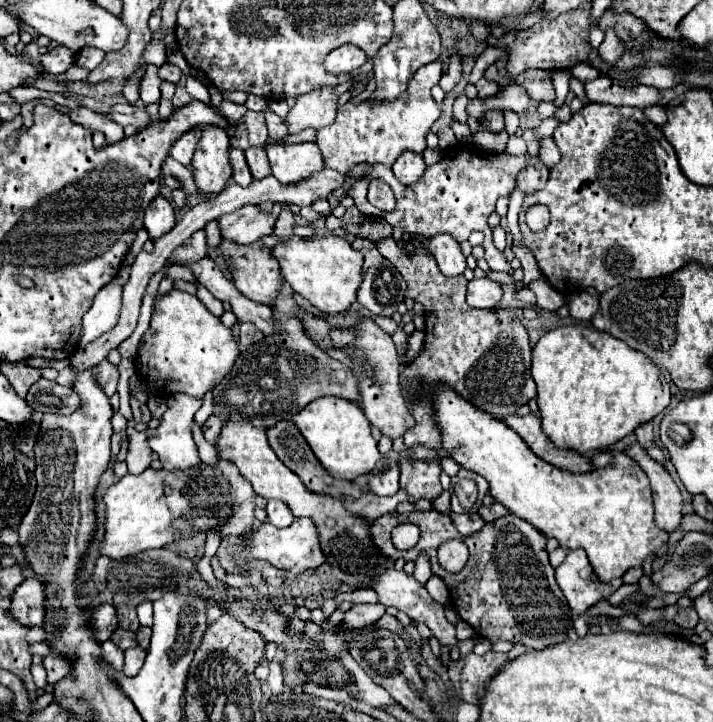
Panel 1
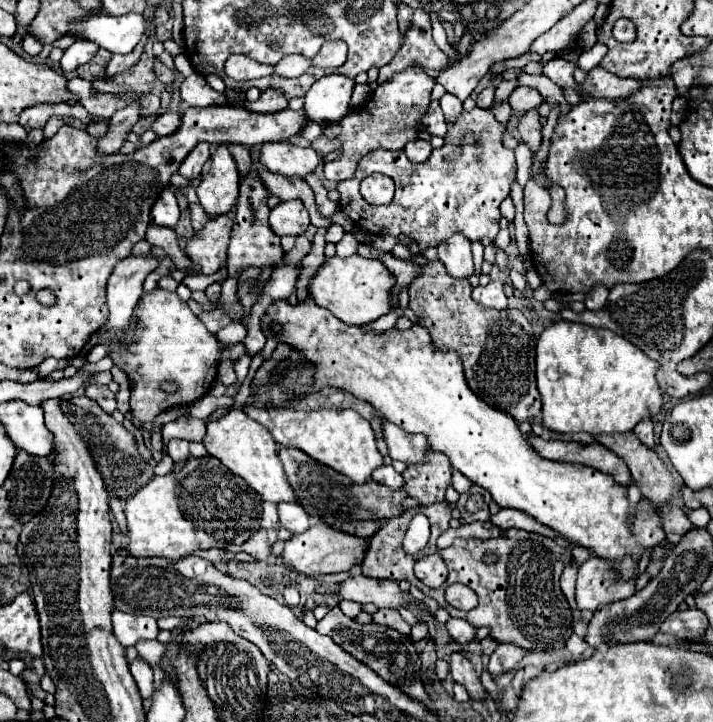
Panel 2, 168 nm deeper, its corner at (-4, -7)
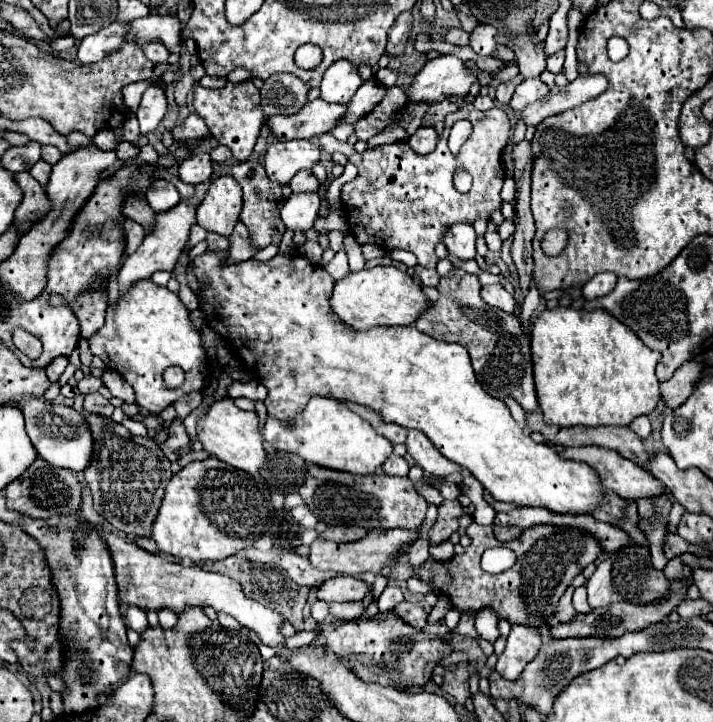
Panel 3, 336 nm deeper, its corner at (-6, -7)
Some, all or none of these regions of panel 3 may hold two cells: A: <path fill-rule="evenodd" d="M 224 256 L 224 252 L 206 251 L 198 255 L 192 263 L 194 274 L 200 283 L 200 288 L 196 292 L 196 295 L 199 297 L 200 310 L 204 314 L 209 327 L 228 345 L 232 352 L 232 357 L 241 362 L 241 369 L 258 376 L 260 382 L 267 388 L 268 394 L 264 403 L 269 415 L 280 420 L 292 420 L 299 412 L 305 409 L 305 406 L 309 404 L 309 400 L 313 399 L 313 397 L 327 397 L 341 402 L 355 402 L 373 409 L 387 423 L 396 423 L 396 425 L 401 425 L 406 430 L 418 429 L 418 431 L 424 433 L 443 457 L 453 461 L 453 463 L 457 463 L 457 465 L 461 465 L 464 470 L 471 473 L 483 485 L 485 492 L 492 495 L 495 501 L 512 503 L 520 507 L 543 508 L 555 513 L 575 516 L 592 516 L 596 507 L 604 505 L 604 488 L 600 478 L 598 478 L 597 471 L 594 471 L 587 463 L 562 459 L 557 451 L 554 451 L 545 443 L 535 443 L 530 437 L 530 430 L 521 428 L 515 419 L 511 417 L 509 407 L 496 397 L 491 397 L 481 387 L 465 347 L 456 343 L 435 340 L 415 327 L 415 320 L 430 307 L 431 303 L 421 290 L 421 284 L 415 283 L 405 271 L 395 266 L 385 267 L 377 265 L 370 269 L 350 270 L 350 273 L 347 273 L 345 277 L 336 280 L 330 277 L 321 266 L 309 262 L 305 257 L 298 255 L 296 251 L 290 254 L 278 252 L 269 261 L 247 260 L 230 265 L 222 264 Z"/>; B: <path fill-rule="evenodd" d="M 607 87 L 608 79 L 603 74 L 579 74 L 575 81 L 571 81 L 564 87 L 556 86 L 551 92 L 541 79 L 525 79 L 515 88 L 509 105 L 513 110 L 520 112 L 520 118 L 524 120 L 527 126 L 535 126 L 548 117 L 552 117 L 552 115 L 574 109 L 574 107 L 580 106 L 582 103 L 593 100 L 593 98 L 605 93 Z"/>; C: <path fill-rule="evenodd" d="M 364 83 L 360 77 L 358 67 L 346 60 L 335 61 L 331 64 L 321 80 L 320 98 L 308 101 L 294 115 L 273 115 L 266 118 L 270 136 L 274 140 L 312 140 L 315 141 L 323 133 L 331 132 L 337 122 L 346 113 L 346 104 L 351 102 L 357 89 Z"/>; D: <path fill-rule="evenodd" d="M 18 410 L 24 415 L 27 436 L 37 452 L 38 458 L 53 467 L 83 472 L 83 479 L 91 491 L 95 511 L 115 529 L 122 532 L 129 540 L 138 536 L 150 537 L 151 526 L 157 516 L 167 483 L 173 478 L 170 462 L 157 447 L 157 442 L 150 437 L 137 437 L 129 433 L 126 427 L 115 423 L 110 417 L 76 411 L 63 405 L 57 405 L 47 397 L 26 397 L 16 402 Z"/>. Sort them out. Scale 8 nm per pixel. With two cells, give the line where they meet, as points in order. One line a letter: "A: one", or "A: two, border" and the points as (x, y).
A: two, border (336, 280), (328, 298), (328, 305), (352, 328), (414, 324)
B: two, border (549, 93), (529, 103), (520, 112)
C: two, border (319, 98), (328, 102), (345, 105)
D: two, border (84, 413), (84, 420), (91, 431), (92, 444), (91, 458), (87, 466), (81, 471)

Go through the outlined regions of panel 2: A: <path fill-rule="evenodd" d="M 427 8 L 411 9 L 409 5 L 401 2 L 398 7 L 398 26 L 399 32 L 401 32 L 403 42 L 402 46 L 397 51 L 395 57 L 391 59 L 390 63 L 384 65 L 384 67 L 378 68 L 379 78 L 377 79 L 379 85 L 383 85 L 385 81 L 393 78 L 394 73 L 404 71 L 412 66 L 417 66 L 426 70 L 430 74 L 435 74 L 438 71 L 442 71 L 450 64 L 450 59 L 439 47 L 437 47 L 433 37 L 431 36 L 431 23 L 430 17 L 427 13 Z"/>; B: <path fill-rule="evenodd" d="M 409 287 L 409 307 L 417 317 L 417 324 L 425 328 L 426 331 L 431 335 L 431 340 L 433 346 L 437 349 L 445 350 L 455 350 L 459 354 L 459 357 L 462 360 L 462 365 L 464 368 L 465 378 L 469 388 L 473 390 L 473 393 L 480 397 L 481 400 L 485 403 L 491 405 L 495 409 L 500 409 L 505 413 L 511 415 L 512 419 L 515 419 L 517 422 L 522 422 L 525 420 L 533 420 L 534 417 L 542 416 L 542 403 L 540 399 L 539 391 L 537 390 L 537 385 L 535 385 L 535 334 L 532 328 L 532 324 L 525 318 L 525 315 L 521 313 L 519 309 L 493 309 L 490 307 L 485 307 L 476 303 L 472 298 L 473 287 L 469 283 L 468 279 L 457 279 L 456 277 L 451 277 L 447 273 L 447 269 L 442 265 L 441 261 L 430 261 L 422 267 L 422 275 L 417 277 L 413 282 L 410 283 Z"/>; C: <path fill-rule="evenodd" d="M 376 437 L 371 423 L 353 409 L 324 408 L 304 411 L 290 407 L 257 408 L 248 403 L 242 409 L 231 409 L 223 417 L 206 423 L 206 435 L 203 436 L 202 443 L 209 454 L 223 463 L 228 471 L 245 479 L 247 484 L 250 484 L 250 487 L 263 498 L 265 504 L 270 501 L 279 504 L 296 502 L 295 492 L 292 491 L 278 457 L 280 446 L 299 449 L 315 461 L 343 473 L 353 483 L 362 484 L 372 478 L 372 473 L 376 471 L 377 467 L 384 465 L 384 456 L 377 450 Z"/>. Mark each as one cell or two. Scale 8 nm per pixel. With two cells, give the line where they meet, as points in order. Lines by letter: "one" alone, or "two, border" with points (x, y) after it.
A: two, border (414, 9), (410, 24), (403, 39)
B: one
C: two, border (242, 409), (247, 415), (260, 422), (279, 446)

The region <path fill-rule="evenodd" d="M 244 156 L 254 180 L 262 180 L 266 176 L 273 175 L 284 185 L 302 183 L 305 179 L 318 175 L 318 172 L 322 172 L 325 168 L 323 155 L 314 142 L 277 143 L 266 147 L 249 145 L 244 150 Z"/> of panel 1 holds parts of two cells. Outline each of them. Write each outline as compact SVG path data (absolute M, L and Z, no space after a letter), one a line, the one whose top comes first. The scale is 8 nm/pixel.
M314 142L266 145L271 175L281 184L302 183L325 168Z
M249 145L244 150L244 156L254 180L262 180L271 175L266 147Z

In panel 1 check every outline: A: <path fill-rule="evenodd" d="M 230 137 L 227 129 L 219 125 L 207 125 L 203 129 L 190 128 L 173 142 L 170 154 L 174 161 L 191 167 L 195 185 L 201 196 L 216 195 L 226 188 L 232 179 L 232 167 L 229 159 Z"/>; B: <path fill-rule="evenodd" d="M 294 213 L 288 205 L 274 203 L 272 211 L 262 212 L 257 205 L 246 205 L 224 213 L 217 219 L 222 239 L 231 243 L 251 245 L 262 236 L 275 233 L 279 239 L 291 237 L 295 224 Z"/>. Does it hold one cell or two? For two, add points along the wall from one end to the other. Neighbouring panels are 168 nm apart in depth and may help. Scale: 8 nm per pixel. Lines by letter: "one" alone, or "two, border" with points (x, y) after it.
A: two, border (202, 129), (192, 153), (190, 166)
B: two, border (284, 205), (278, 212), (274, 222), (274, 232)

